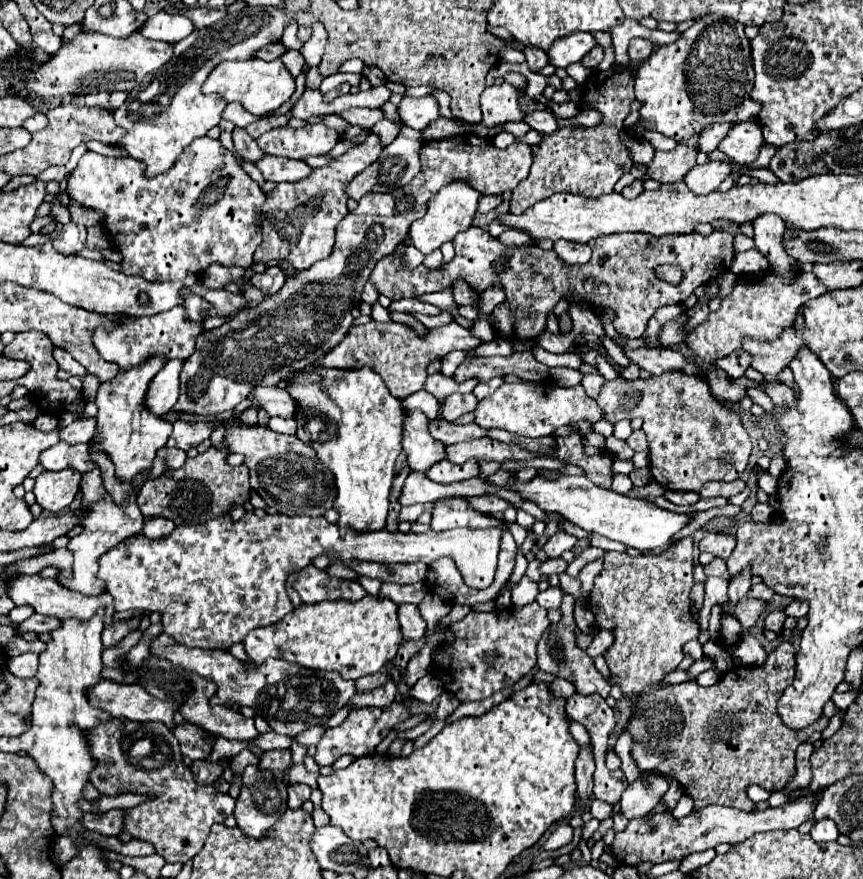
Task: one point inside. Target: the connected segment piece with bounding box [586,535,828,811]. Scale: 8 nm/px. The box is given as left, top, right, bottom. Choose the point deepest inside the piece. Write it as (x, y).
(722, 739)

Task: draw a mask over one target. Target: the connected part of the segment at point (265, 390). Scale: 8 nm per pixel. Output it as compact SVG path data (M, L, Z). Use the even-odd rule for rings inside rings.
M254 387L250 391L252 407L264 409L270 417L292 417L296 411L296 401L282 387Z

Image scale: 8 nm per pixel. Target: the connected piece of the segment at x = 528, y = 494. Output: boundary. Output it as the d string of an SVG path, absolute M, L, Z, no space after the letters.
M500 469L498 473L494 473L490 477L482 477L482 479L486 483L494 485L494 487L514 489L516 493L520 493L520 497L524 501L532 501L542 511L556 513L556 515L564 517L566 521L578 525L580 529L600 533L600 535L608 537L608 539L620 541L620 543L624 543L628 547L634 547L638 551L662 547L664 543L670 541L670 537L674 533L678 533L690 521L688 515L660 509L658 505L654 505L654 503L650 503L646 499L630 499L630 497L620 495L620 493L616 493L612 489L602 489L602 487L594 485L590 479L586 479L582 475L580 477L556 477L556 479L536 475L528 483L510 485L510 475L504 469Z

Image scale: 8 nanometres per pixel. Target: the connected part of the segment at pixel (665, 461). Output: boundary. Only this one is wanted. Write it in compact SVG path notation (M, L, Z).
M678 371L666 375L652 375L648 379L614 379L606 381L598 395L598 405L606 413L606 421L618 423L622 419L643 419L642 430L646 433L649 445L650 471L654 481L658 481L664 489L678 491L700 491L708 481L734 481L748 465L750 457L750 439L746 429L742 427L740 415L736 415L728 405L716 401L710 395L710 387L704 379L696 375L678 375Z

